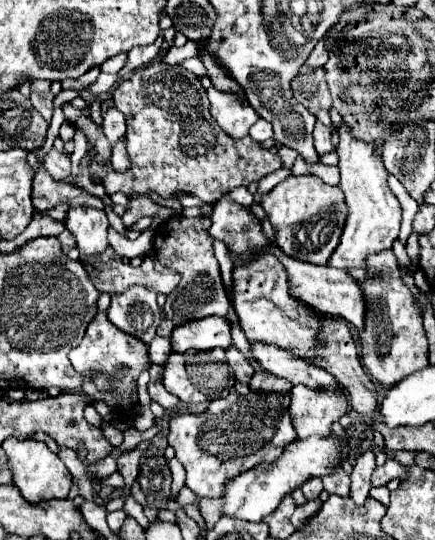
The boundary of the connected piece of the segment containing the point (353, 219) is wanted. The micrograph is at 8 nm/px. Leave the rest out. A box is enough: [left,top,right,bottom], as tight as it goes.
[328,121,402,269]

